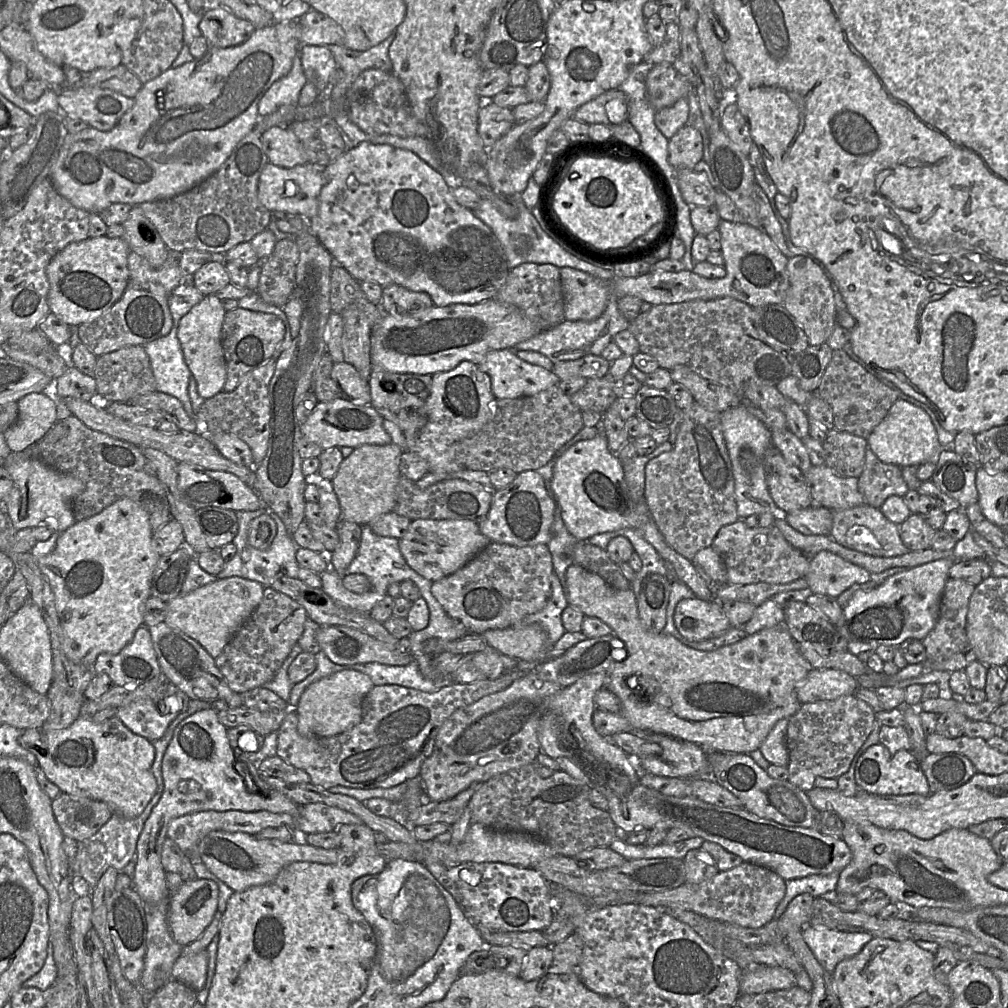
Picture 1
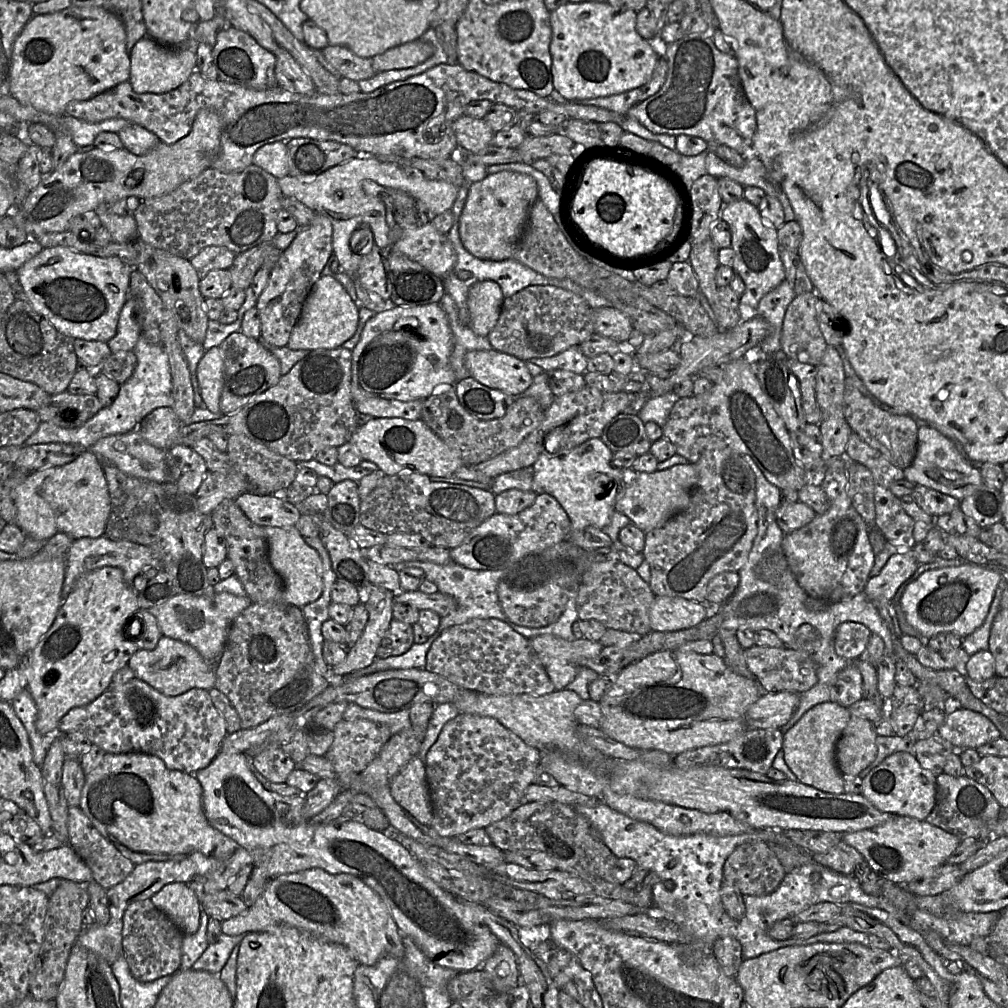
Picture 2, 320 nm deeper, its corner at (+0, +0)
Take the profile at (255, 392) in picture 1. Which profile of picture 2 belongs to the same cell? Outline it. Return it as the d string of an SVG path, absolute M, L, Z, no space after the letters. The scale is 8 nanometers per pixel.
M245 435L228 436L226 451L230 467L226 473L207 471L197 493L197 508L201 513L212 515L214 509L225 499L235 499L244 493L258 495L274 494L293 483L298 470L297 462L284 457Z

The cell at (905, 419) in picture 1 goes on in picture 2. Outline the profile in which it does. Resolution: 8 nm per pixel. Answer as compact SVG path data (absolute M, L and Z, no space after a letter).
M921 424L918 428L917 452L911 465L903 470L903 476L917 486L931 488L959 501L983 484L977 465L966 458L957 443L926 424Z

